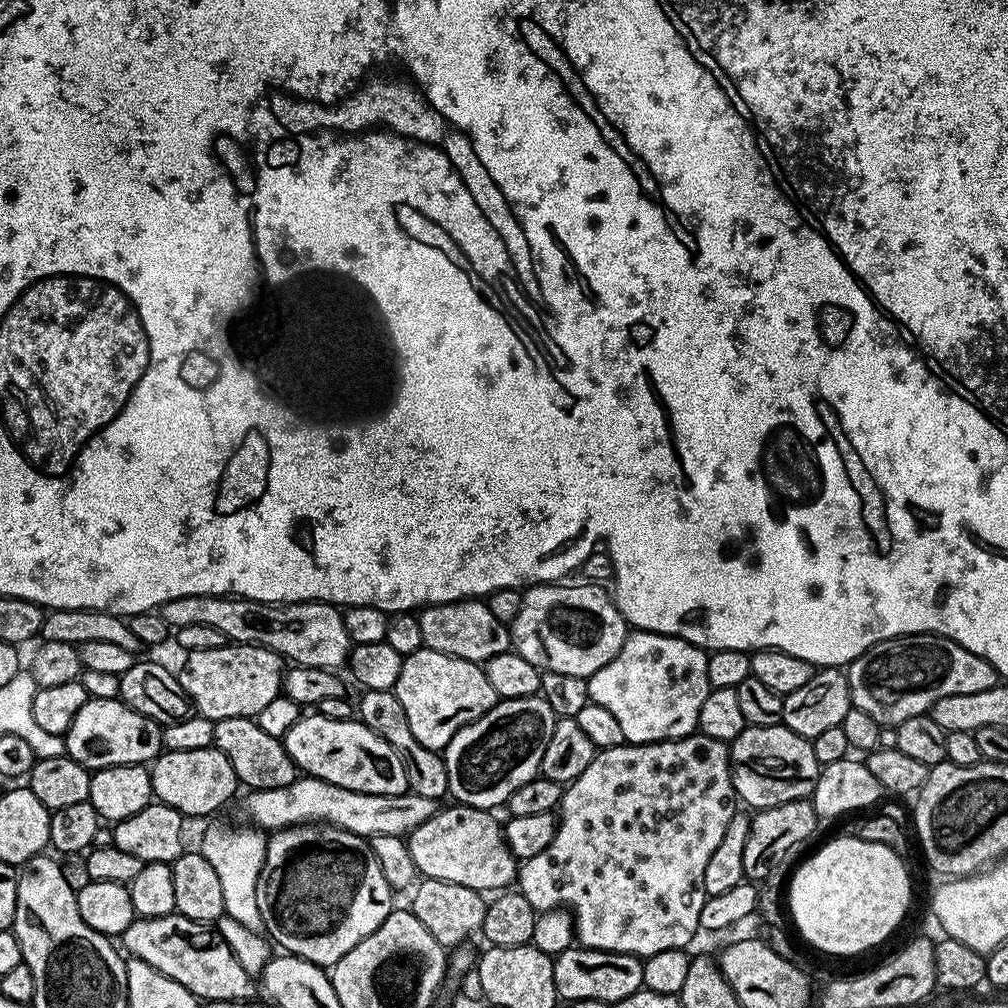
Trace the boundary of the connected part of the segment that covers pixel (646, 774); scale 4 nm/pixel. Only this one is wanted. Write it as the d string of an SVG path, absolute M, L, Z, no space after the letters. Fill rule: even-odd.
M699 734L684 736L681 740L663 740L657 744L629 744L627 742L613 748L601 748L596 757L574 778L571 784L563 789L558 809L556 833L542 854L534 854L534 858L523 861L518 868L518 891L534 906L537 913L552 912L563 908L572 913L574 940L579 947L603 952L617 952L647 958L654 954L662 954L662 950L675 948L687 949L688 943L701 931L700 919L705 902L704 879L706 865L710 863L710 854L718 850L718 842L722 842L722 834L726 834L726 826L730 826L730 818L738 811L738 797L732 785L732 766L730 748L720 740L706 738Z

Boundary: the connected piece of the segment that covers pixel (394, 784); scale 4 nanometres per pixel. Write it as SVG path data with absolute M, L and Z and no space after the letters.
M304 714L282 739L286 754L296 763L297 769L317 780L375 796L402 796L408 792L406 770L402 758L394 754L394 746L378 738L378 734L359 719L335 720L319 714Z

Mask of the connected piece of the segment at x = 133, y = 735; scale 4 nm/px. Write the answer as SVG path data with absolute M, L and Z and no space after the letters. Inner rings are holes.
M88 699L86 706L74 714L70 730L64 736L65 753L83 768L95 770L122 766L123 764L147 765L162 751L160 734L162 728L155 720L138 714L123 700Z

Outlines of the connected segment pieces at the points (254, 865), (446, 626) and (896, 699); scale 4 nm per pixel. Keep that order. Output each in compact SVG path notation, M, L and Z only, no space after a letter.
M212 824L204 832L198 844L198 850L210 862L222 885L222 902L224 916L227 919L246 926L246 930L263 933L264 923L258 910L258 874L262 874L262 862L266 858L268 836L255 827L223 828L220 824Z
M480 598L455 600L453 604L433 604L425 607L419 613L419 618L424 647L463 660L483 662L494 658L494 654L509 651L512 644L509 625L498 622L498 618L490 614L487 603Z
M935 632L879 640L847 665L846 675L852 707L868 714L879 726L895 726L906 722L906 718L925 715L930 702L938 698L950 698L950 694L978 694L978 690L990 690L998 683L996 671L990 662L978 658L978 654L970 654L966 646L945 636L938 636Z

